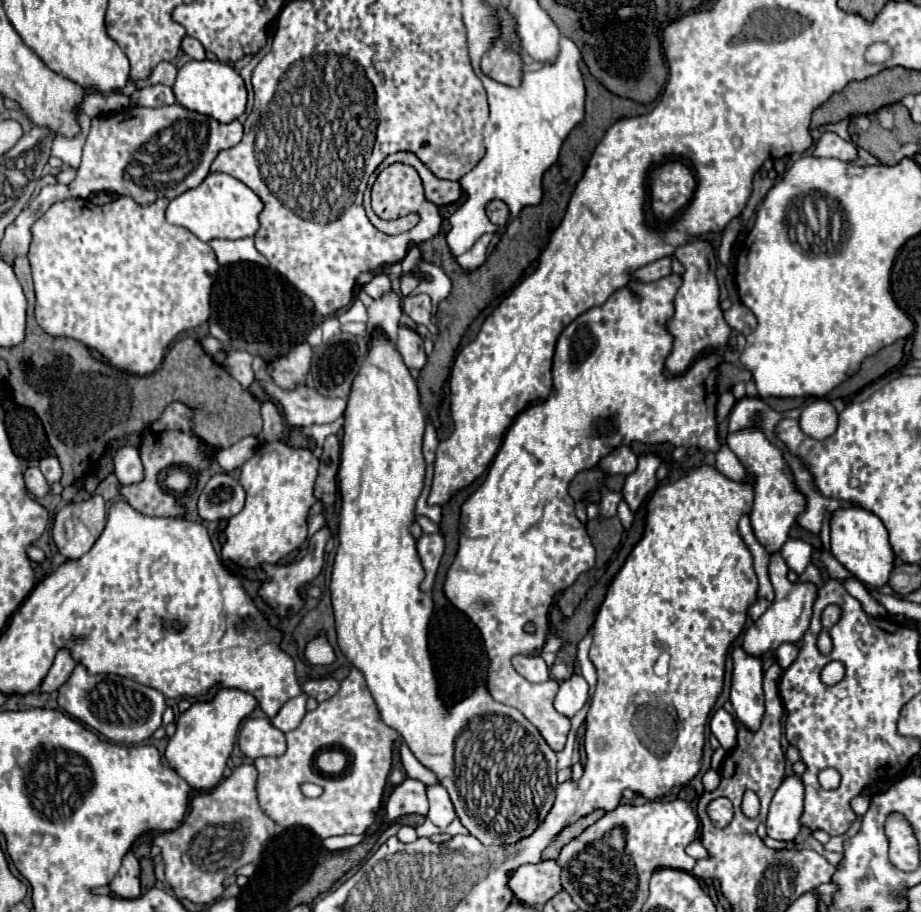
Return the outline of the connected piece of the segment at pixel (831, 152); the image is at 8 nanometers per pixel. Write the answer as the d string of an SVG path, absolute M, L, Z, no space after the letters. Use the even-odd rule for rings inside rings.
M823 133L821 139L811 147L811 155L835 157L845 163L853 163L857 159L857 147L851 141L845 141L835 133Z

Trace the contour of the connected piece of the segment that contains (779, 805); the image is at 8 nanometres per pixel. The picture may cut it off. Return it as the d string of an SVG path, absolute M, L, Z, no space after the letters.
M799 775L783 779L775 791L767 813L767 835L779 841L793 841L801 829L799 817L803 813L803 785Z

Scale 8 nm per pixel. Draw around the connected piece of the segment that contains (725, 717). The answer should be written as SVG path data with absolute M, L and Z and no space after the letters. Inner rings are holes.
M725 709L715 711L715 715L711 717L711 731L719 739L719 743L725 751L731 751L737 745L735 717L731 713L727 713Z

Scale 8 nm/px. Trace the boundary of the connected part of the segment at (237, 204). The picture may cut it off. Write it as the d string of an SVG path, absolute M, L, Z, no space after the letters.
M211 173L205 181L173 199L167 207L167 221L171 225L179 225L195 233L203 241L219 239L243 239L253 237L259 229L257 215L261 213L263 203L261 199L239 179L225 175L225 173Z

